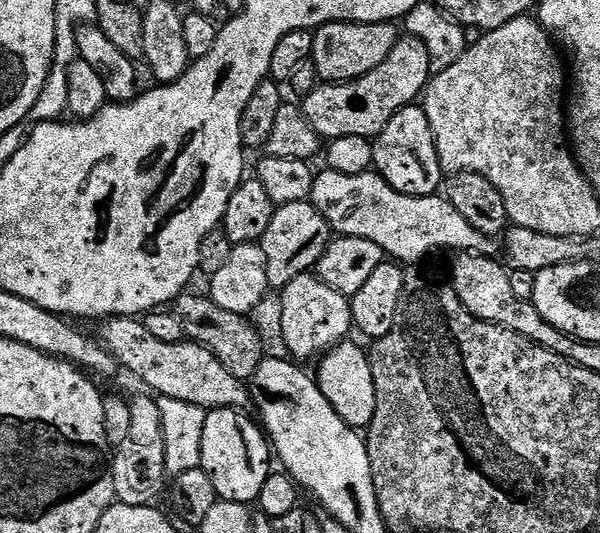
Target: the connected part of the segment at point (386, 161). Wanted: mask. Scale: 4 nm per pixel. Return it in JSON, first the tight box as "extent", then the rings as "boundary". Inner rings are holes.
{"extent":[374,105,445,197],"boundary":[[[422,105],[403,107],[381,129],[381,133],[374,136],[374,170],[397,193],[409,197],[425,197],[434,195],[444,186],[445,172],[437,145],[433,137],[433,129],[429,125],[429,117]]]}

